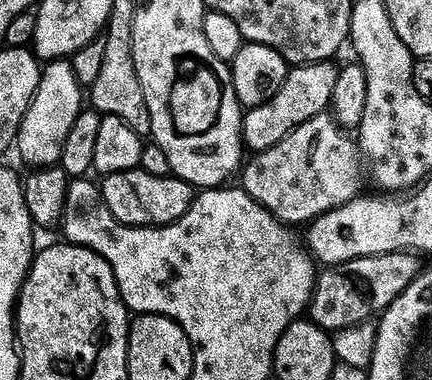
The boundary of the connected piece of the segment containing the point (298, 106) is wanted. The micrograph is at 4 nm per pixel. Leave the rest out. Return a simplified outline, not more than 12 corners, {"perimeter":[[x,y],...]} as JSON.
{"perimeter":[[291,68],[278,93],[244,116],[259,153],[331,108],[341,68]]}

